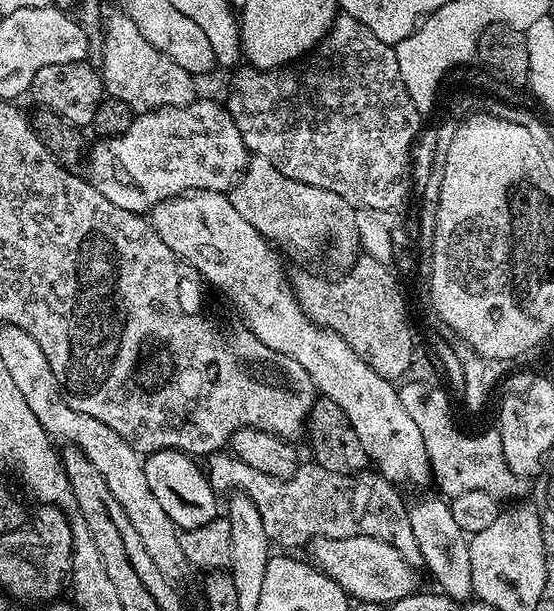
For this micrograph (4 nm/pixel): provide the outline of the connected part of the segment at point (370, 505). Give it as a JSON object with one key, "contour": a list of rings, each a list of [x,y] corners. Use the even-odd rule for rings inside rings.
{"contour":[[[218,452],[208,455],[203,469],[209,479],[211,488],[218,492],[240,492],[247,494],[249,499],[259,508],[259,516],[263,520],[263,528],[267,532],[270,543],[281,546],[308,547],[314,538],[350,538],[351,536],[371,536],[391,544],[407,564],[414,568],[422,565],[419,543],[415,540],[415,531],[411,528],[409,506],[401,499],[401,494],[394,483],[388,482],[376,472],[362,472],[359,474],[336,474],[327,472],[327,468],[316,464],[298,465],[290,478],[276,478],[267,476],[263,472],[255,472],[251,464],[243,464],[243,460],[233,457],[229,452]]]}

